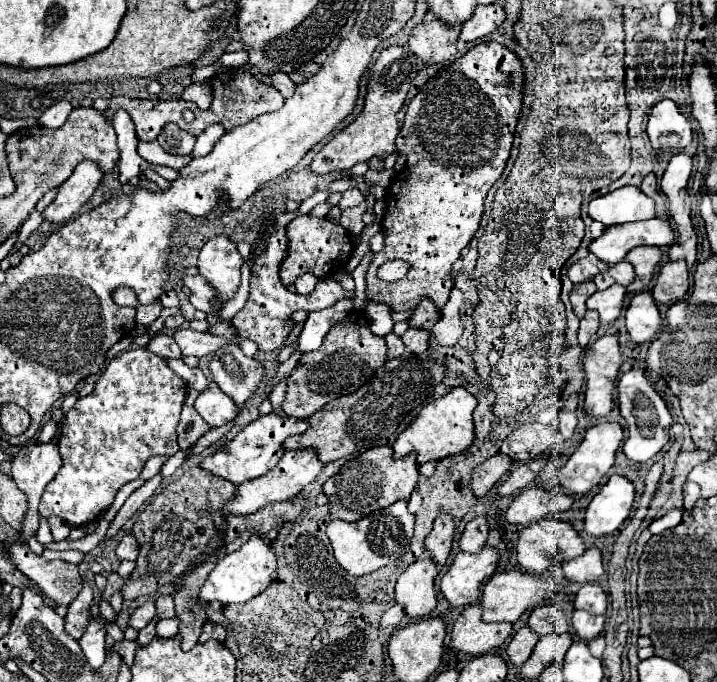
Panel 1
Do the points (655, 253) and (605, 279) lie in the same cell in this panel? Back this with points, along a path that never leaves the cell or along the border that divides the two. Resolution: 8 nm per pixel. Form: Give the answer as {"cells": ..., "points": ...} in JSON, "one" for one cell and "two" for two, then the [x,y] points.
{"cells":"two","points":[[625,259],[628,262],[630,262],[630,264],[632,264],[635,272],[635,280],[625,287]]}

